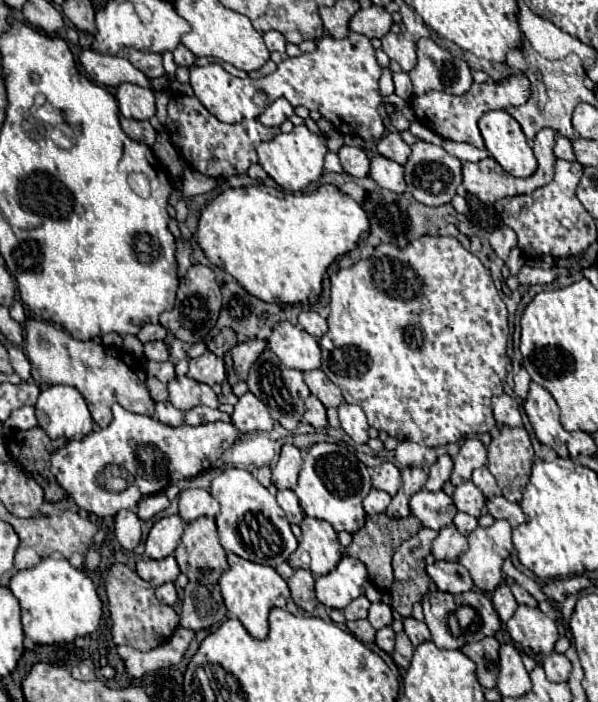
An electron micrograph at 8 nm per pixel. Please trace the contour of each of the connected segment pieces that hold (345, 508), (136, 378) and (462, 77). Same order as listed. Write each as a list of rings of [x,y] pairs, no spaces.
[[[316,443],[304,453],[304,463],[294,493],[298,495],[300,507],[308,517],[328,521],[334,531],[356,533],[366,521],[362,499],[370,493],[370,489],[372,483],[368,467],[356,459],[354,451],[338,443]]]
[[[30,319],[26,323],[26,355],[32,363],[32,379],[36,383],[48,383],[48,385],[70,385],[76,387],[82,397],[88,403],[88,409],[92,413],[92,419],[98,427],[108,427],[112,421],[112,405],[120,403],[124,409],[138,413],[138,415],[154,415],[154,401],[146,389],[146,373],[144,371],[136,371],[136,365],[130,357],[124,357],[120,353],[108,353],[108,349],[104,345],[96,345],[94,341],[78,341],[74,339],[70,333],[66,333],[64,329],[52,325],[52,323],[44,323],[40,319]]]
[[[430,37],[420,39],[418,65],[410,71],[414,85],[414,95],[424,95],[426,91],[444,91],[452,95],[462,95],[472,85],[472,71],[466,61],[452,57],[448,51],[438,47]]]

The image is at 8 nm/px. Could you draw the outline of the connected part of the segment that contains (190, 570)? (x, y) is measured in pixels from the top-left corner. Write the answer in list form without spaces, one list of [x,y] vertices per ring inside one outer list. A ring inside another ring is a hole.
[[[200,517],[186,525],[180,545],[174,553],[178,567],[190,581],[218,583],[220,575],[228,569],[226,553],[218,541],[214,519]]]

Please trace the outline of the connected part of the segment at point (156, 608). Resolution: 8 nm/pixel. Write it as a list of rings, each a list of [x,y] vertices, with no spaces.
[[[114,565],[106,577],[106,591],[108,591],[108,607],[112,619],[112,641],[114,647],[128,645],[138,651],[150,651],[170,639],[170,635],[178,627],[178,613],[160,603],[154,595],[154,587],[142,581],[136,571],[126,565]]]

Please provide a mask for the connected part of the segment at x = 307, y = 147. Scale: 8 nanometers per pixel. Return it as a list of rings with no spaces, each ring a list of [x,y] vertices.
[[[306,125],[294,127],[290,133],[280,133],[272,141],[258,145],[258,157],[264,171],[284,189],[288,191],[300,191],[308,187],[310,183],[318,181],[324,171],[324,155],[328,153],[328,147],[320,135],[308,131]]]

